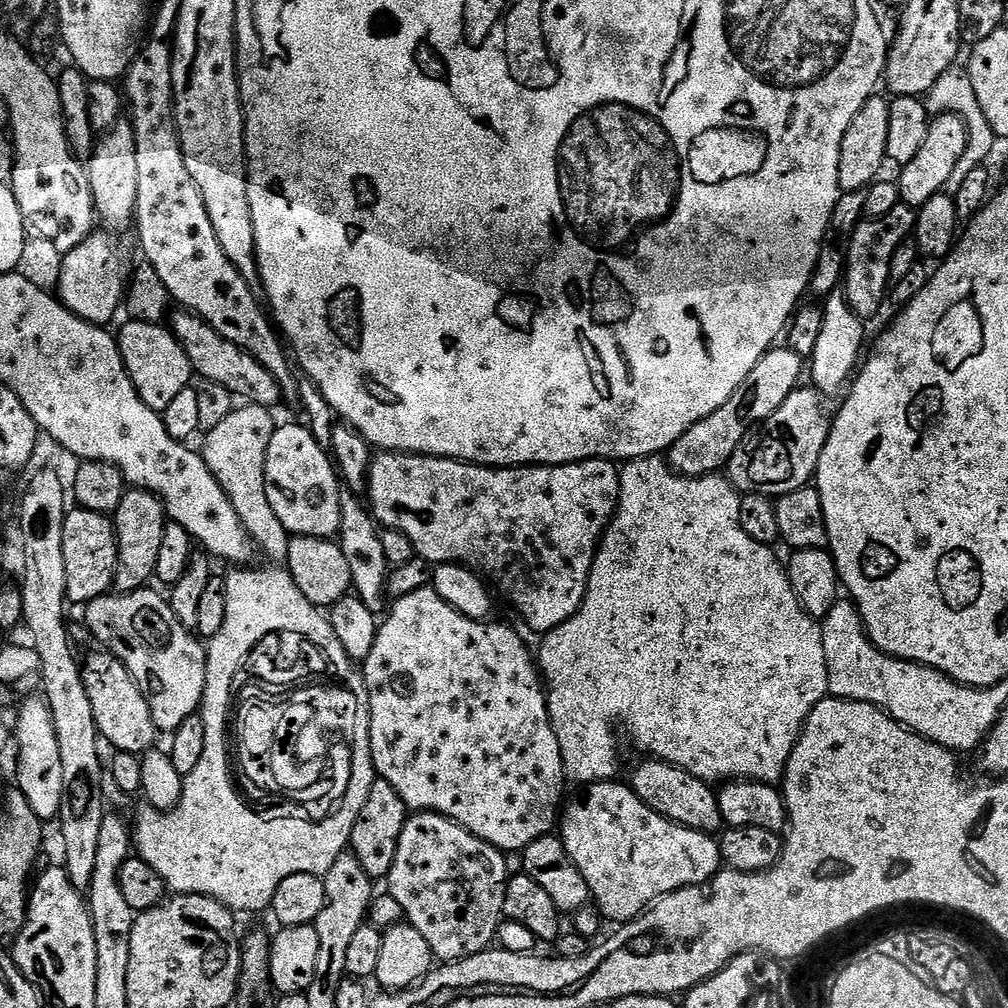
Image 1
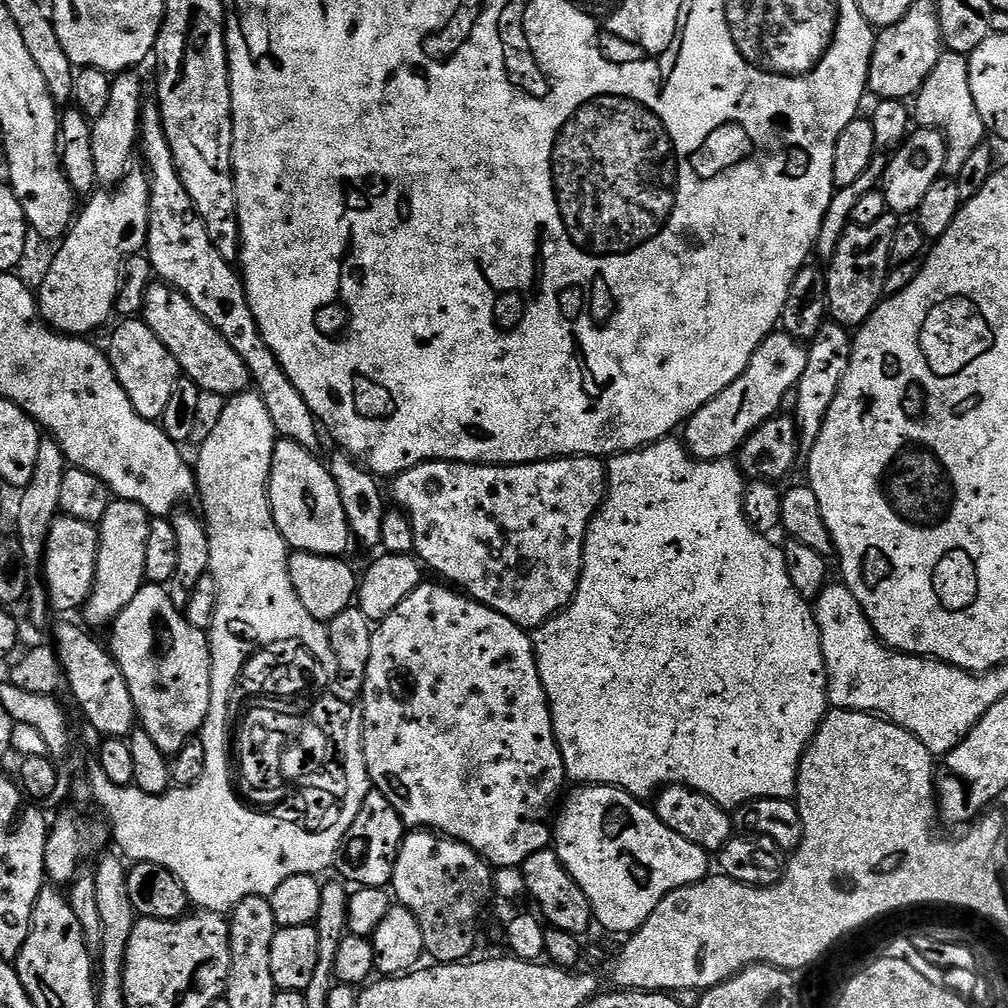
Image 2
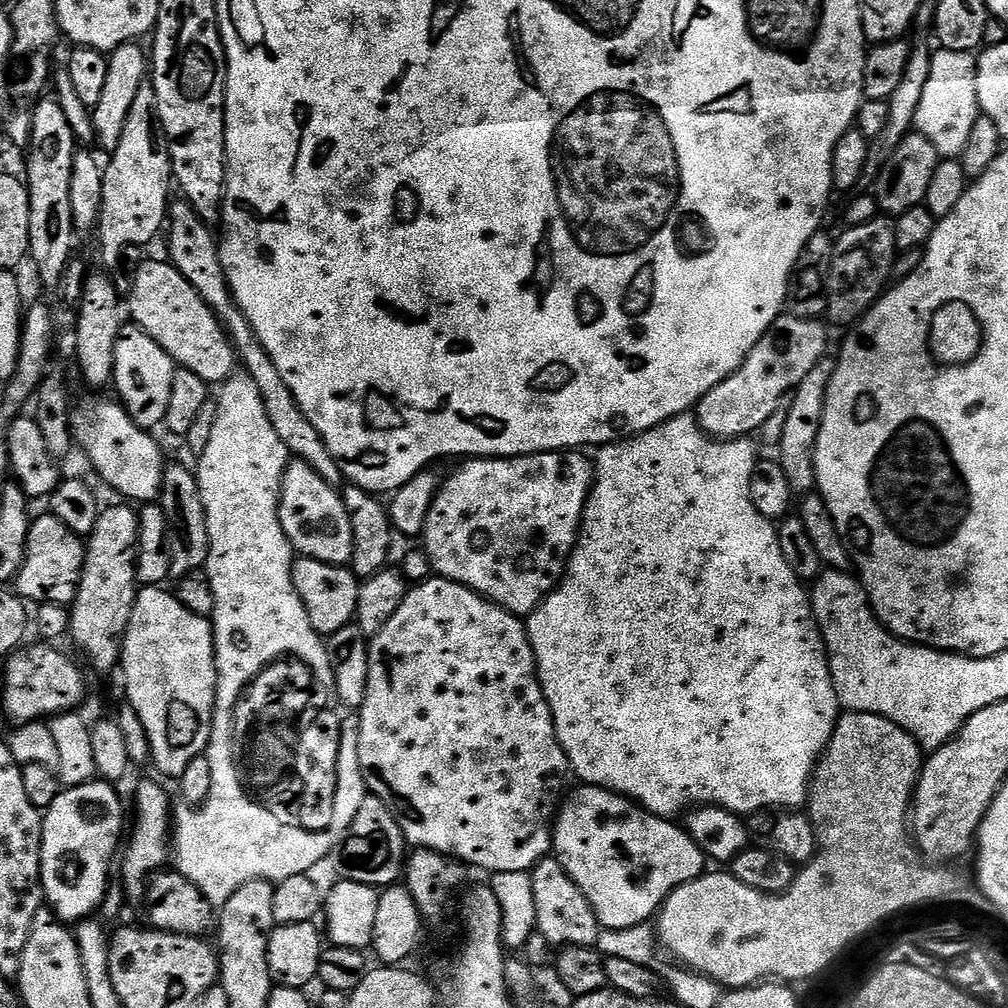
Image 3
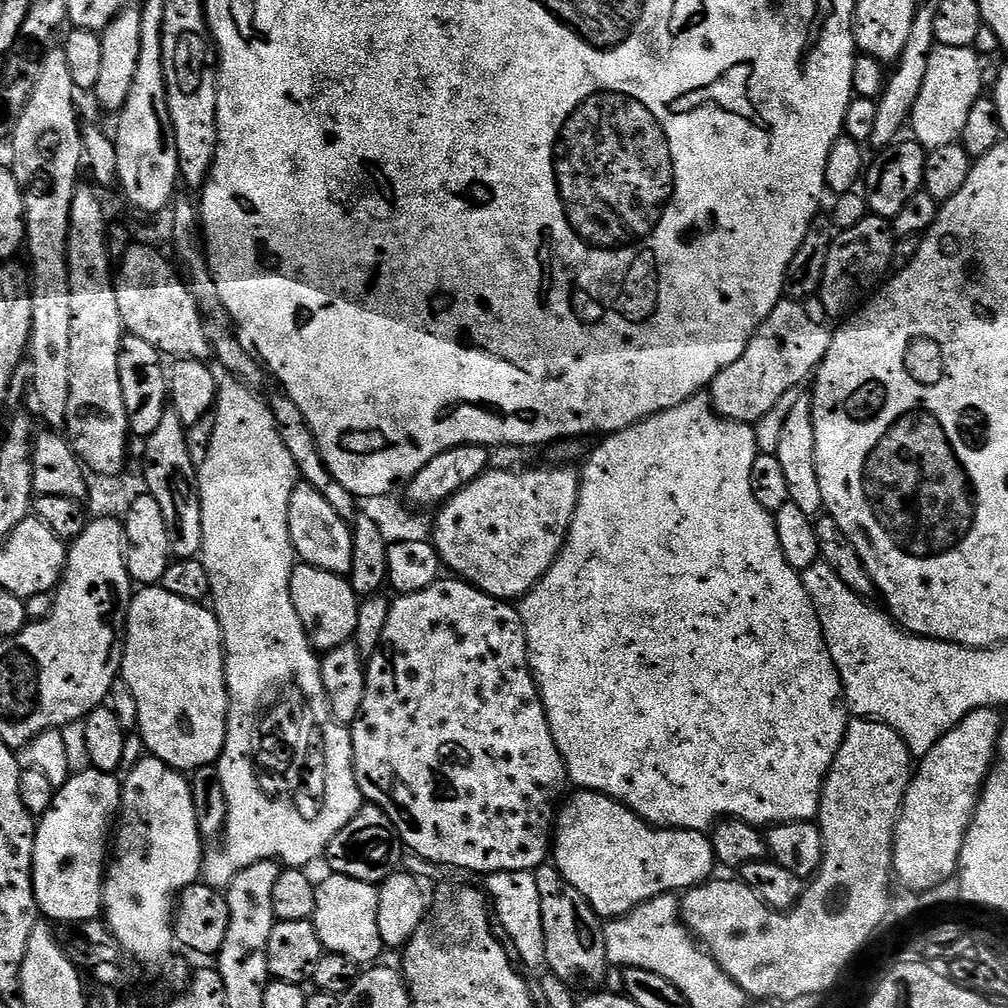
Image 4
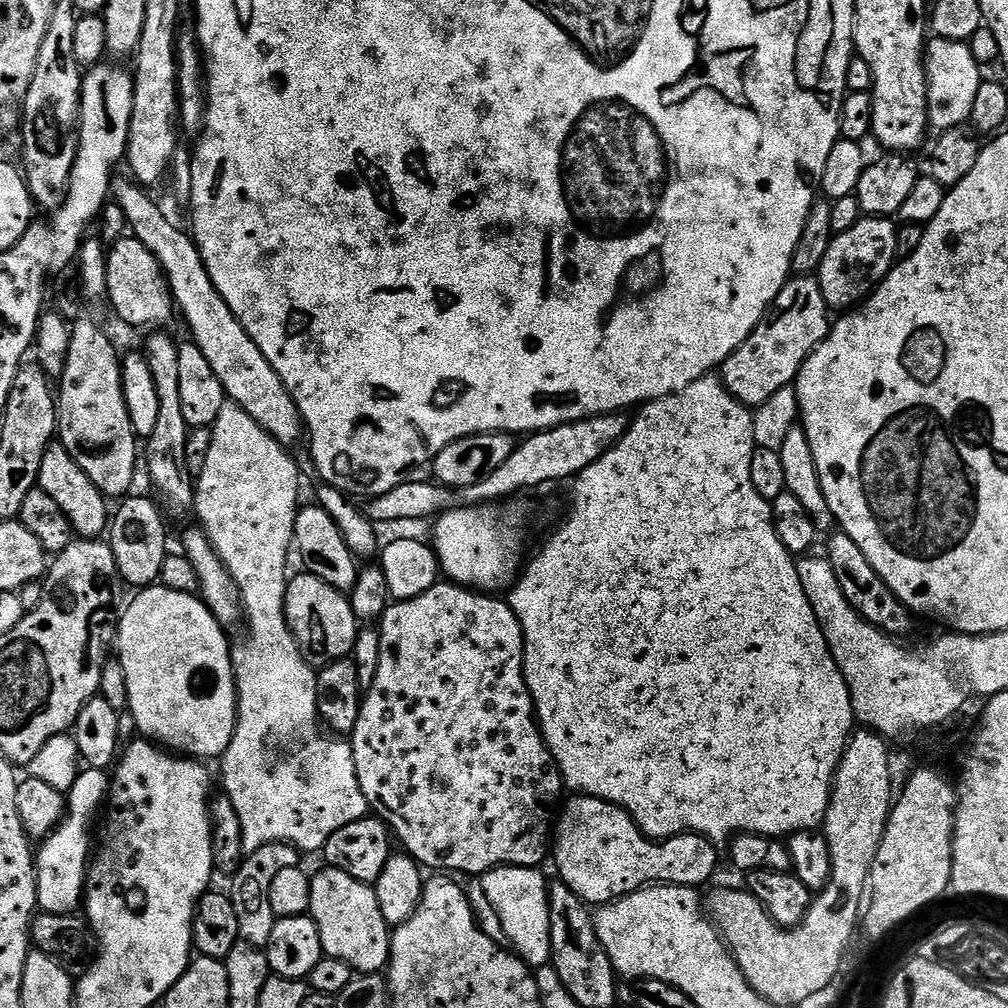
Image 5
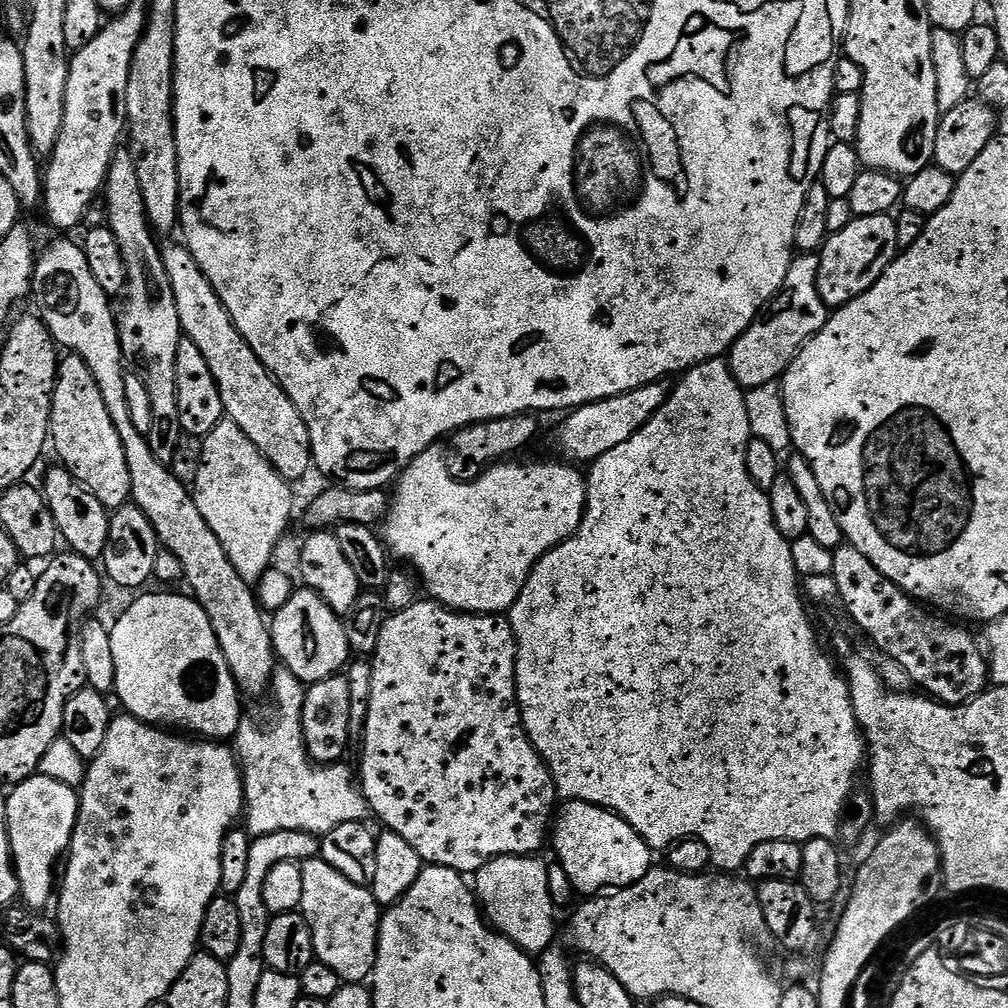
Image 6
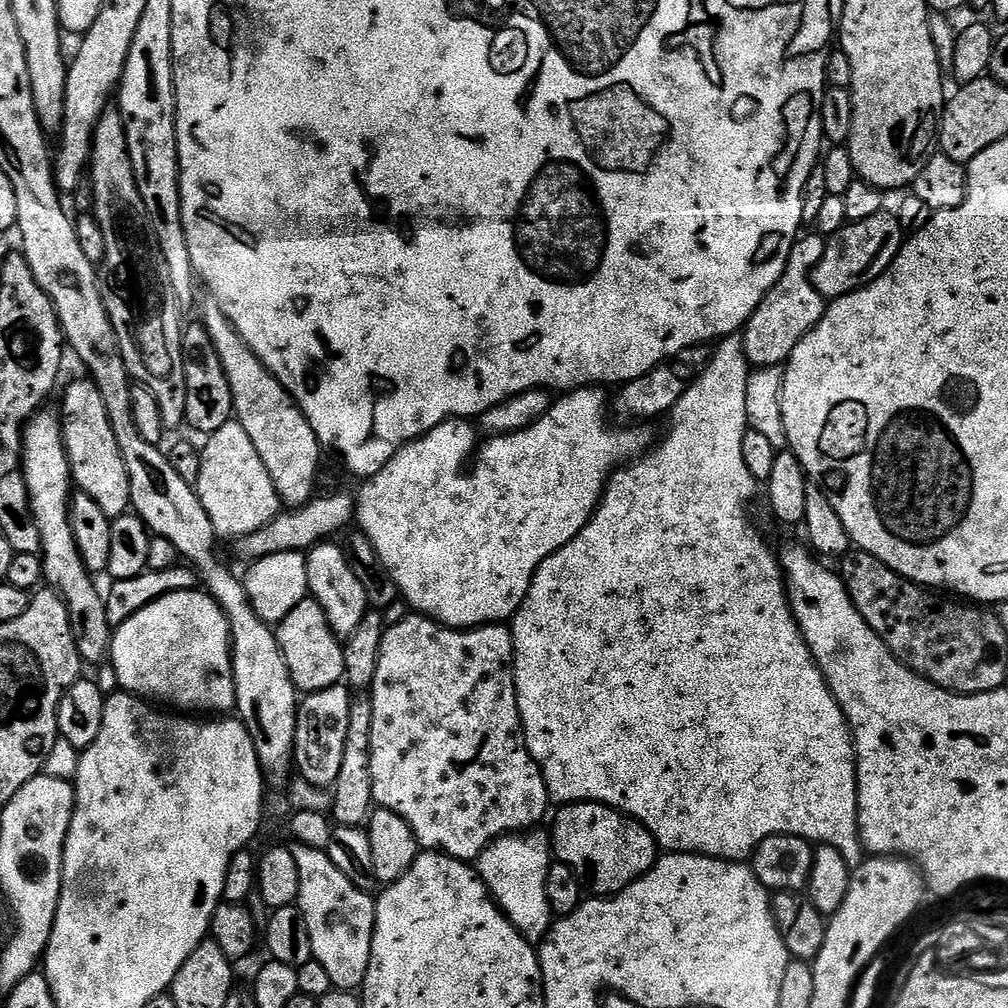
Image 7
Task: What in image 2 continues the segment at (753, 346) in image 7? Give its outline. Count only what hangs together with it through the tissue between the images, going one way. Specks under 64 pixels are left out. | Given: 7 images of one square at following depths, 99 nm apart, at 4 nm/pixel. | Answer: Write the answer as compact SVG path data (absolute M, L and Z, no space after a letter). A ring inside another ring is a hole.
M783 330L773 331L772 335L767 336L758 346L744 373L729 388L710 398L710 402L706 402L706 406L702 406L702 410L694 413L683 425L682 440L688 453L697 460L727 460L735 457L740 451L740 445L752 435L752 432L780 412L786 390L795 388L796 383L802 378L802 370L806 370L807 357L808 349L801 341L795 340Z

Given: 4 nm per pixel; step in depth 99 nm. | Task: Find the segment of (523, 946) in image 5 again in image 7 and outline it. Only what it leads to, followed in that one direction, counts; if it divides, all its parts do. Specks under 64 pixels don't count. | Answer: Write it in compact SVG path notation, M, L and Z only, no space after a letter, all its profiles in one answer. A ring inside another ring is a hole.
M540 831L502 836L486 846L486 850L482 850L480 857L474 861L480 880L488 887L488 895L529 942L543 940L554 923L550 902L546 898L546 874L554 862L554 853L549 833Z

